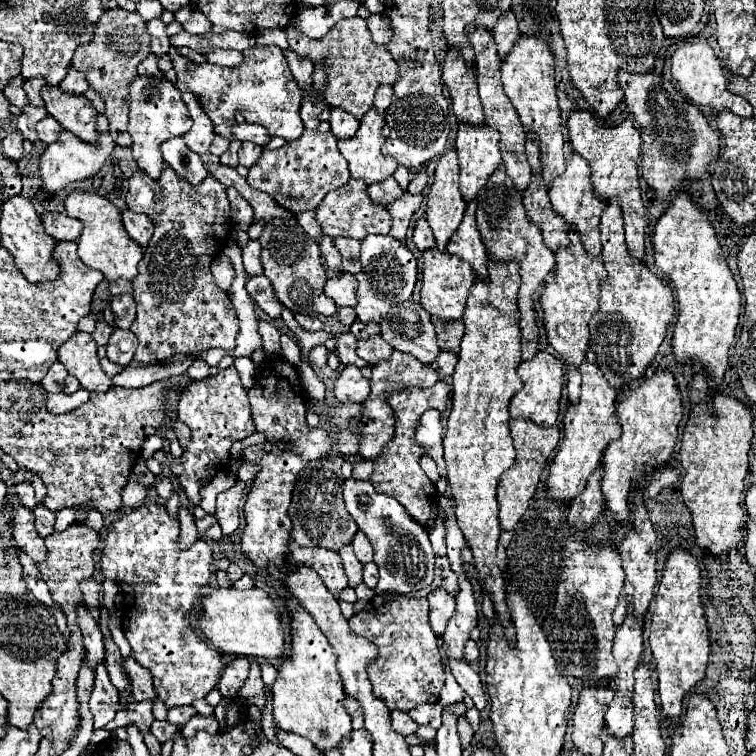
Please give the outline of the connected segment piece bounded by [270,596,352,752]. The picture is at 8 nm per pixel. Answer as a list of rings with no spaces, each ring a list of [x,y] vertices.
[[[288,596],[286,608],[290,612],[290,654],[278,664],[278,676],[272,684],[272,706],[274,722],[286,730],[308,738],[320,752],[326,752],[340,744],[348,732],[352,732],[350,716],[344,708],[342,678],[336,668],[336,654],[326,636],[320,632],[312,616],[298,604],[296,598]]]

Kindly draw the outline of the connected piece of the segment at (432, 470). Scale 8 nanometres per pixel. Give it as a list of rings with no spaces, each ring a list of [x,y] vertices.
[[[422,456],[420,460],[420,466],[422,470],[426,472],[426,476],[432,480],[432,482],[438,482],[438,472],[436,472],[436,462],[430,458],[430,456]]]

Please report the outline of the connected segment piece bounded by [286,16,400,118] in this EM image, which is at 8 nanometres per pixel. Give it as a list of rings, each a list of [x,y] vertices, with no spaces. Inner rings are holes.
[[[358,16],[336,22],[336,26],[322,40],[312,40],[308,36],[302,36],[300,32],[288,26],[286,26],[286,34],[288,34],[288,44],[294,52],[308,56],[314,64],[322,62],[328,66],[328,88],[326,88],[328,104],[344,108],[356,118],[362,118],[364,112],[368,112],[368,108],[374,106],[374,94],[378,86],[394,84],[396,78],[400,76],[398,64],[392,60],[392,56],[386,52],[384,46],[372,42],[366,20]]]

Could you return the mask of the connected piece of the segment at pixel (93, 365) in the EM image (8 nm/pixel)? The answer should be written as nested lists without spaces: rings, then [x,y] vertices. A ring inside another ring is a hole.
[[[74,332],[72,338],[58,348],[58,360],[88,392],[108,392],[112,388],[112,380],[100,368],[96,348],[98,346],[90,334]]]

